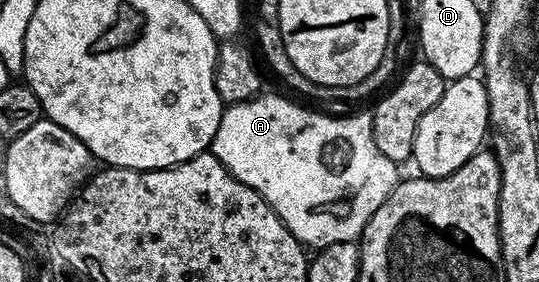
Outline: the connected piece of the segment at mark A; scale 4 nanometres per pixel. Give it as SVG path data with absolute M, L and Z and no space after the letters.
M267 92L229 106L221 113L210 153L218 156L218 160L222 160L224 167L242 180L242 184L254 188L254 192L274 208L289 232L308 248L356 242L364 233L370 216L378 212L398 181L397 163L382 156L378 144L374 144L371 113L331 118L328 114L307 110L280 94Z

